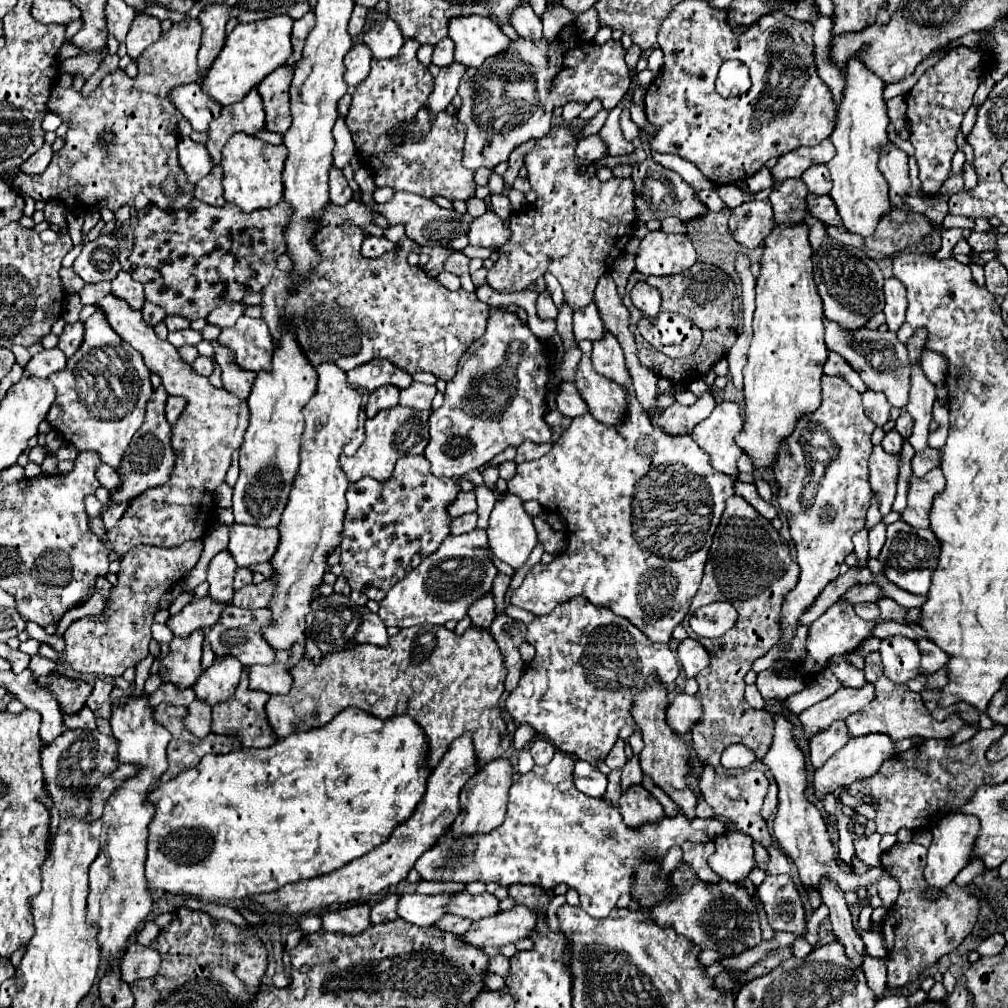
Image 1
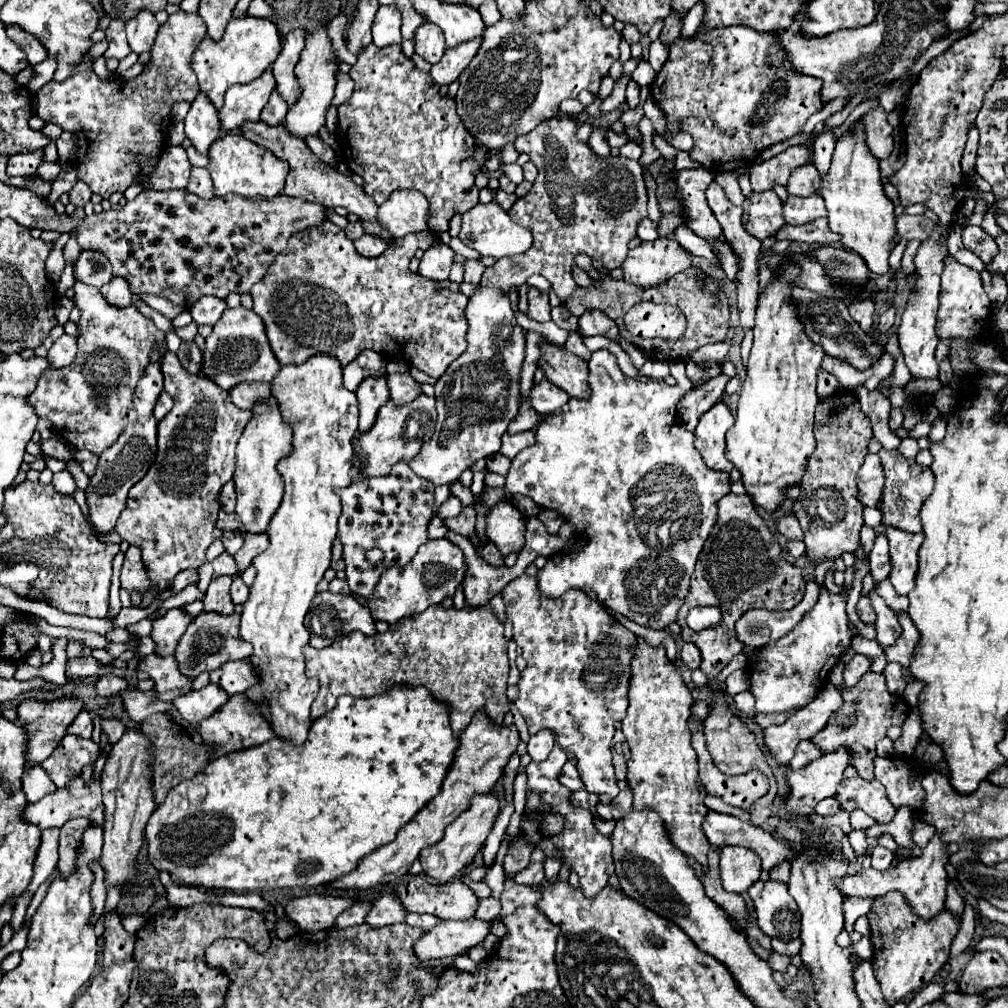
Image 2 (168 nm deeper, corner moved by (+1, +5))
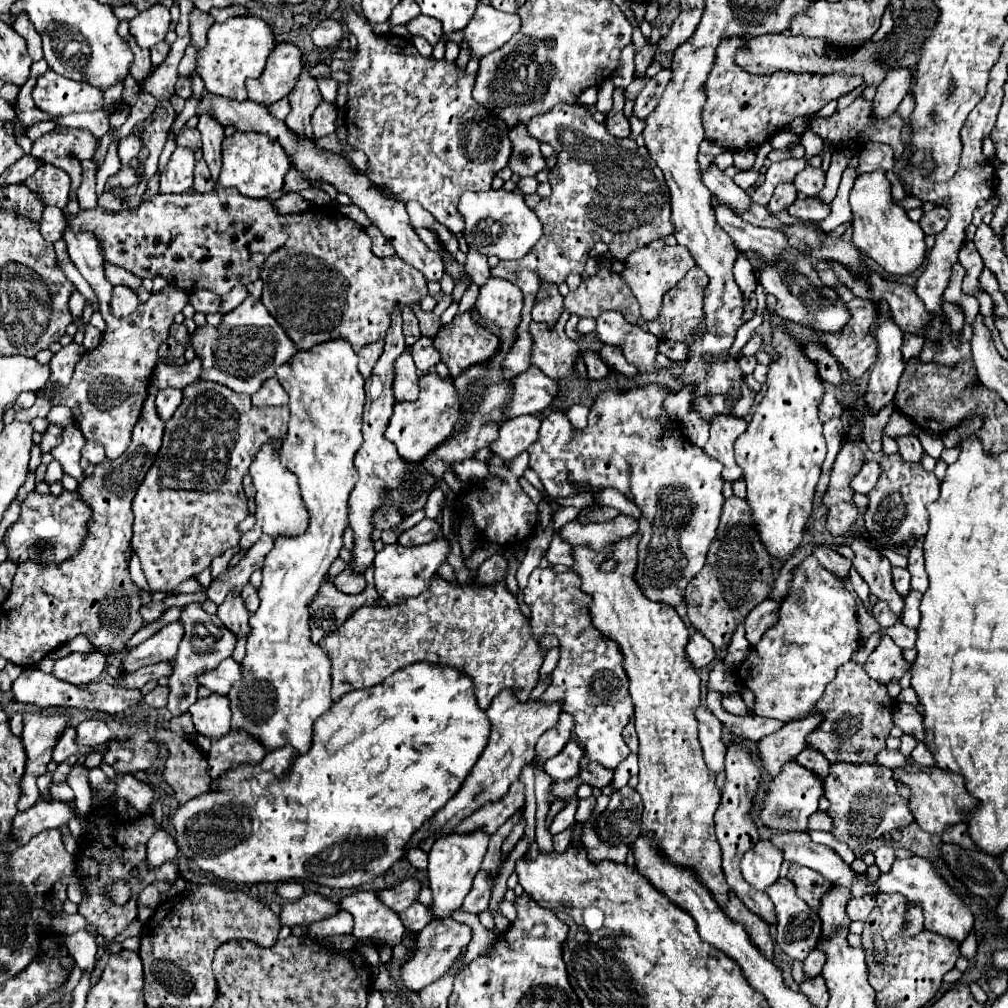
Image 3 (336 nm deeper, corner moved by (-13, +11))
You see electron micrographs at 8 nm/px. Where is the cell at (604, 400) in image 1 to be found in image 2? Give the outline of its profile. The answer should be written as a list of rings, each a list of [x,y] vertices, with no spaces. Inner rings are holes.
[[[543,343],[543,357],[539,367],[545,369],[545,377],[567,391],[571,397],[589,397],[589,367],[581,357],[557,349],[551,343]]]

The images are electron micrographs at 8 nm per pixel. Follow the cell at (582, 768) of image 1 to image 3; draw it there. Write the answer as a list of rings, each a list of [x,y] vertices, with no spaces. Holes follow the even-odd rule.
[[[569,741],[567,747],[563,747],[563,751],[559,755],[545,761],[545,771],[555,781],[573,779],[579,773],[579,759],[581,757],[583,757],[583,749],[575,741]]]

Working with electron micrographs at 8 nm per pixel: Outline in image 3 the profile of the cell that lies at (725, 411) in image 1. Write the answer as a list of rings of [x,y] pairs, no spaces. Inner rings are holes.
[[[719,415],[711,423],[709,441],[705,443],[703,451],[711,459],[723,463],[721,475],[725,481],[737,481],[741,477],[741,467],[735,463],[735,455],[733,455],[733,443],[745,429],[747,429],[745,419],[737,419],[731,415]]]

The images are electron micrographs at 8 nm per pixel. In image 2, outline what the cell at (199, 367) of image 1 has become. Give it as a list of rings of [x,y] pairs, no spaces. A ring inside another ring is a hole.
[[[193,341],[191,343],[181,343],[177,355],[181,359],[181,365],[189,373],[201,373],[201,351]]]

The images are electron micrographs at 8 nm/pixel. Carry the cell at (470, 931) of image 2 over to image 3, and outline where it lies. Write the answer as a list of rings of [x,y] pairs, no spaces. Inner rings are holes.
[[[435,919],[435,921],[431,921],[421,933],[417,933],[415,949],[411,947],[407,961],[403,961],[403,965],[401,965],[401,981],[403,981],[405,991],[419,993],[427,985],[441,979],[451,969],[451,965],[457,961],[457,957],[461,955],[461,949],[469,943],[469,939],[471,939],[469,925],[457,923],[453,919],[443,919],[443,921]]]

